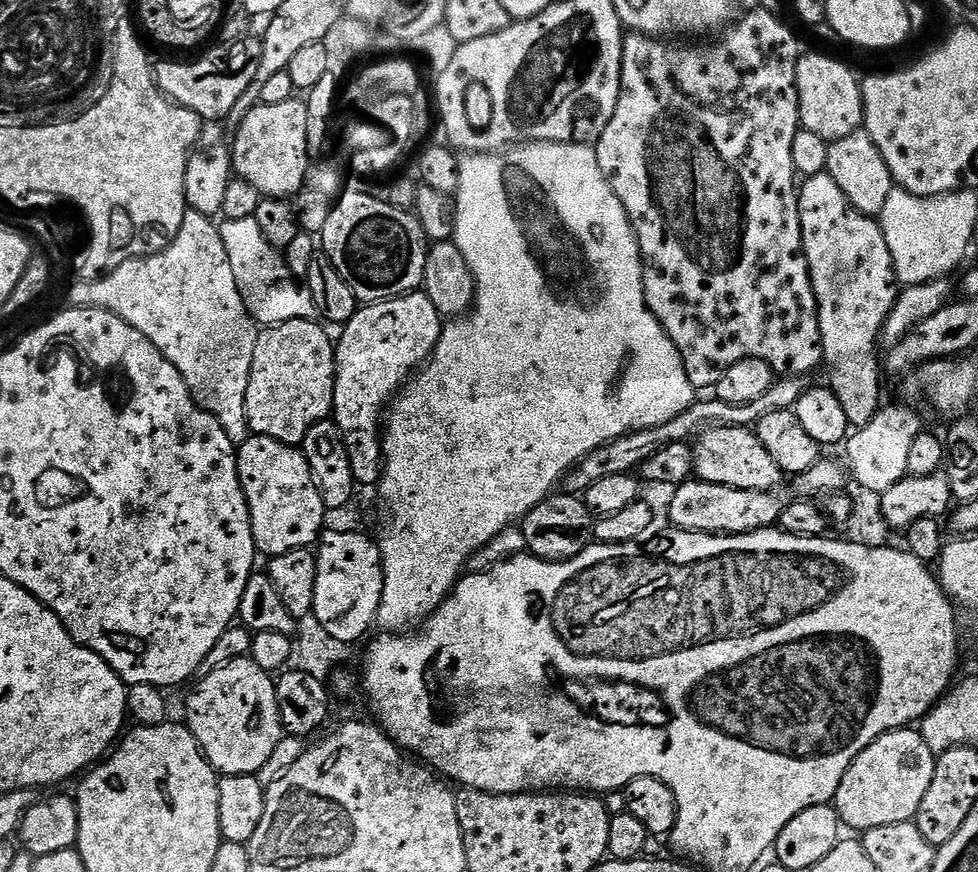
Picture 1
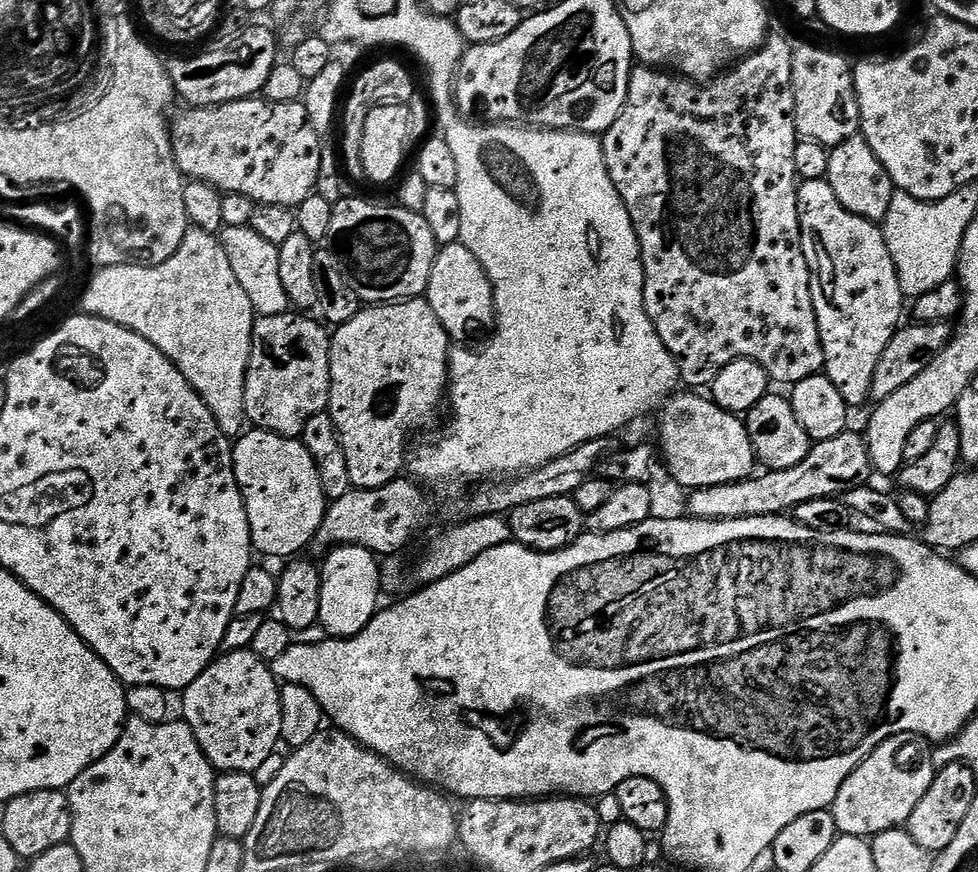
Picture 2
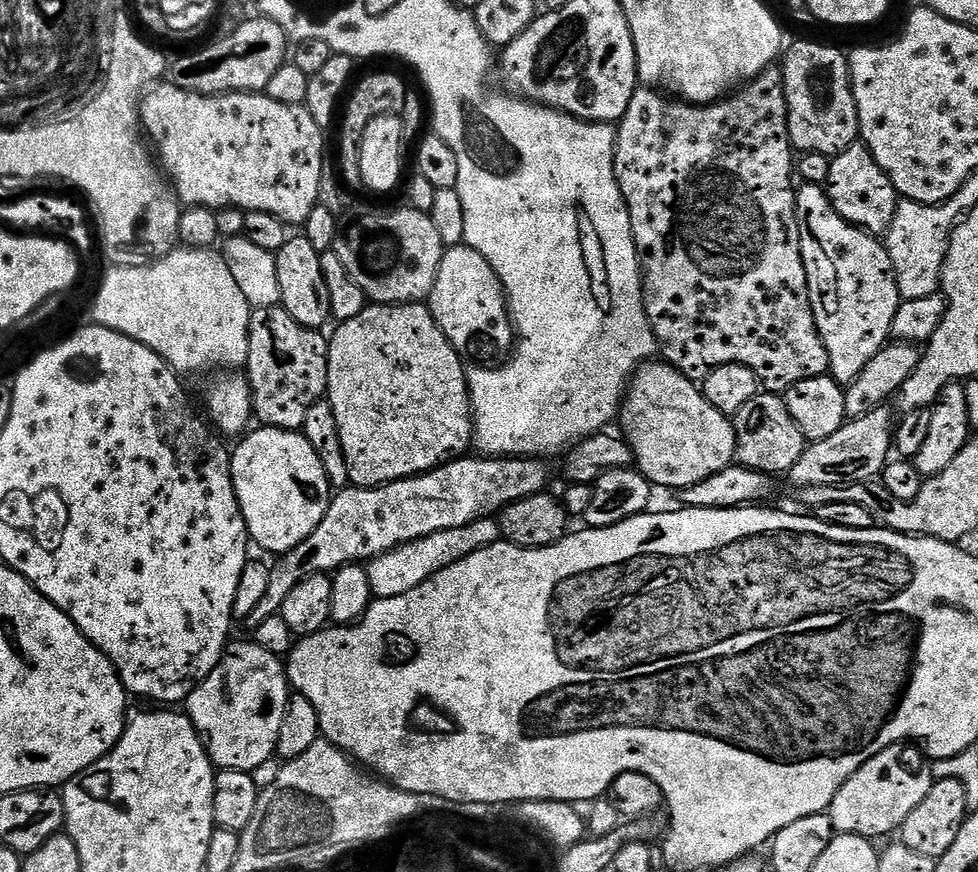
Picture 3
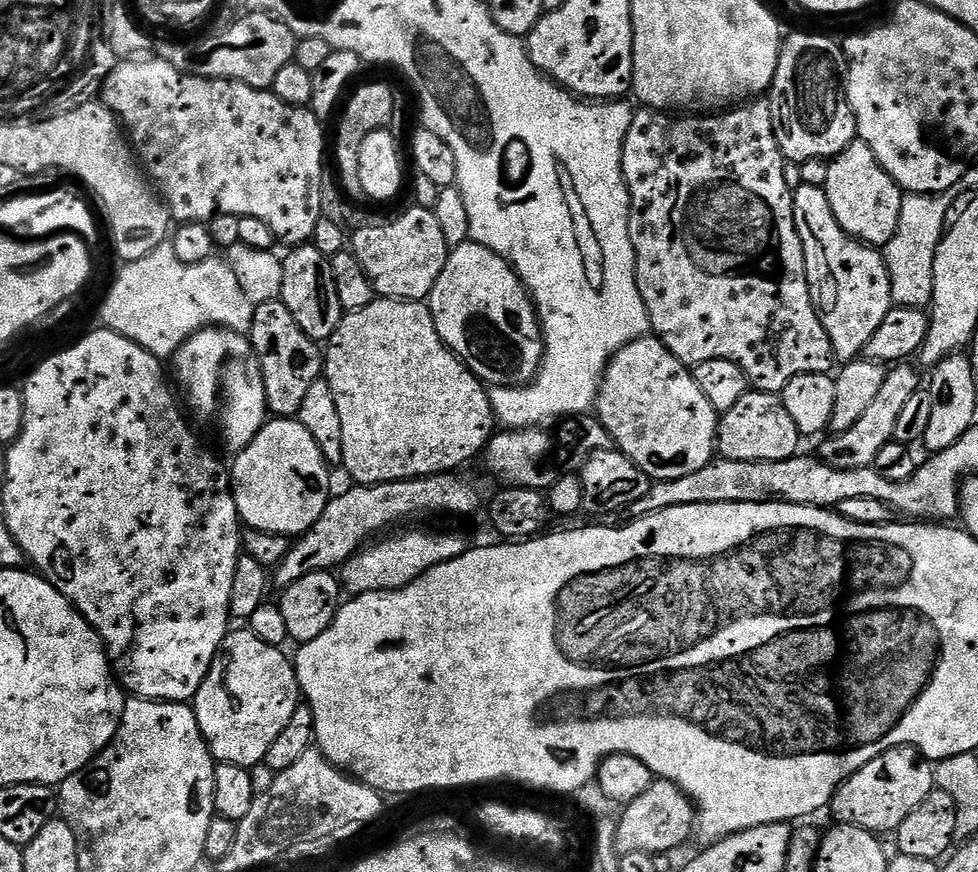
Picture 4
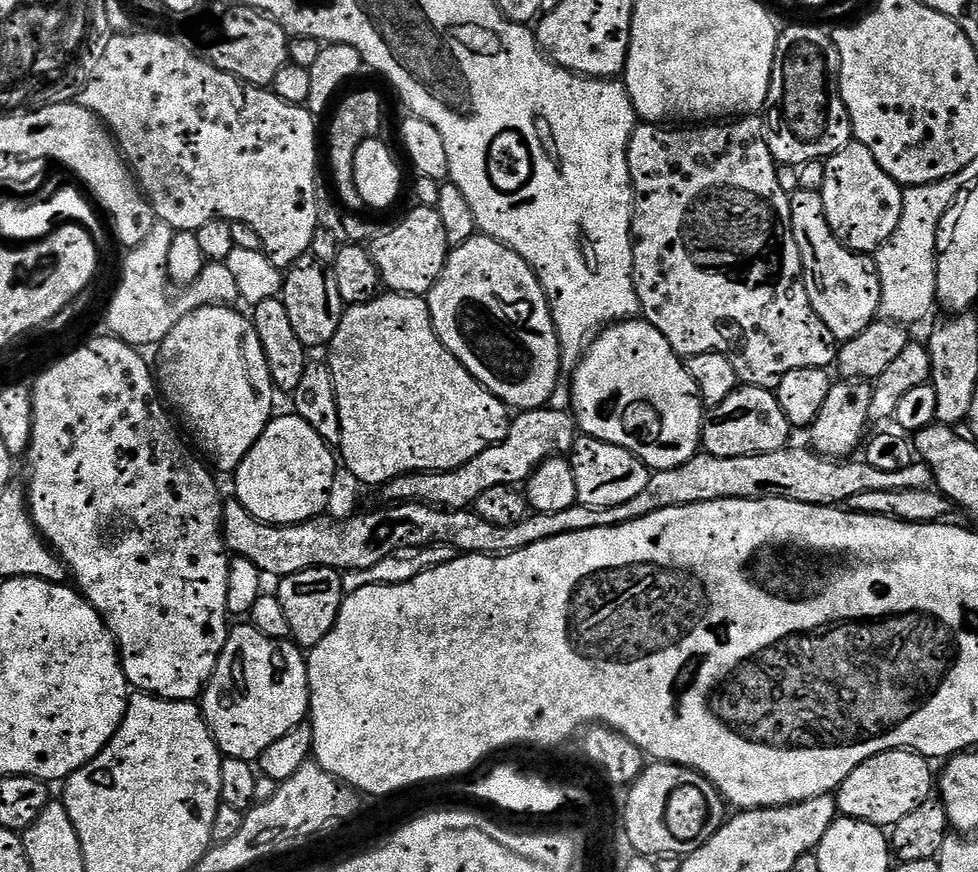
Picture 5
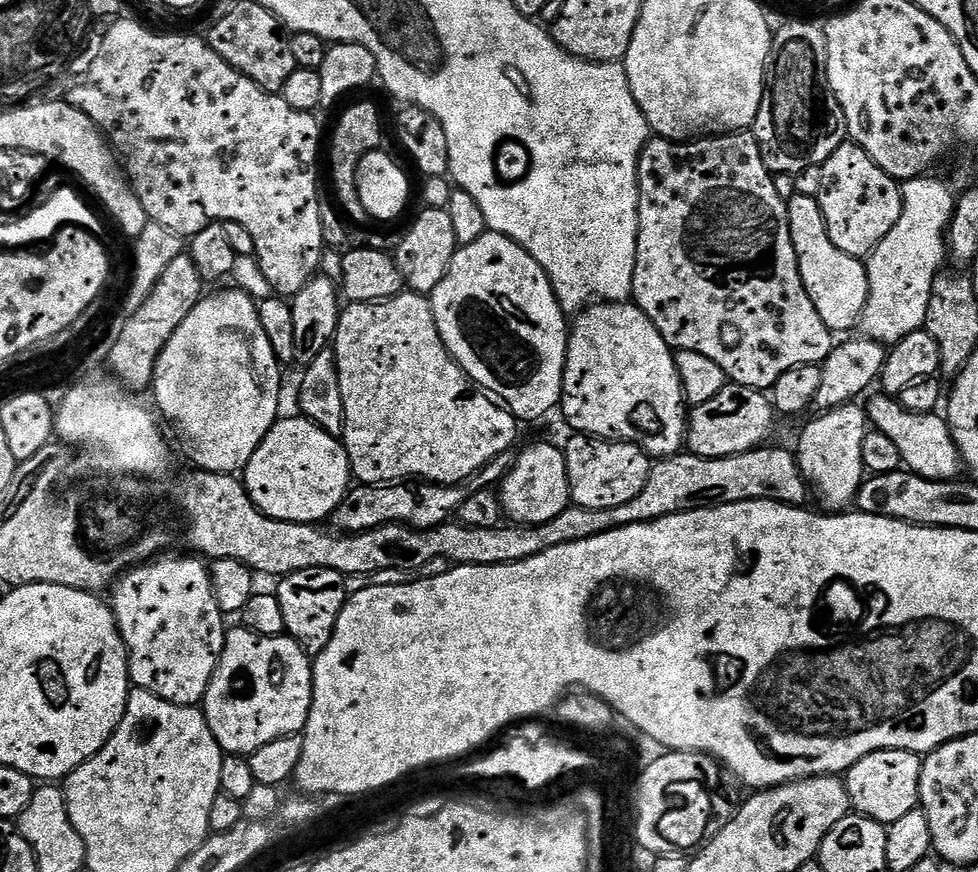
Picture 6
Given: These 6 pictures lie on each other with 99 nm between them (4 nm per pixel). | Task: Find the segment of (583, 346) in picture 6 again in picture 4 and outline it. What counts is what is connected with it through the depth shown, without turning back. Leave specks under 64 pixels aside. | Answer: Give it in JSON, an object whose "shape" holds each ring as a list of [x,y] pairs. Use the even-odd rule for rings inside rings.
{"shape":[[[652,334],[638,338],[634,342],[622,346],[622,350],[618,350],[618,354],[614,354],[614,358],[608,364],[608,369],[604,372],[604,381],[600,384],[600,393],[596,395],[594,415],[597,420],[602,422],[602,426],[606,426],[606,430],[612,435],[613,445],[623,452],[624,455],[629,456],[647,474],[649,481],[652,482],[686,478],[686,474],[694,474],[694,470],[702,470],[702,466],[706,466],[713,460],[718,452],[716,446],[718,414],[714,410],[714,406],[710,406],[710,402],[706,402],[702,390],[698,390],[698,382],[694,382],[689,365],[678,362],[678,358],[674,358],[674,354],[670,354],[670,350],[666,350],[664,343],[657,340],[655,335]]]}

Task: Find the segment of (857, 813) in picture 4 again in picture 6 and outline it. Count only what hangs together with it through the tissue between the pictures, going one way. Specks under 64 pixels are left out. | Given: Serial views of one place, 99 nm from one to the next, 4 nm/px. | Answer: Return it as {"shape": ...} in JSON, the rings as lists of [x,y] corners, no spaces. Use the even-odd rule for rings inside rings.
{"shape":[[[882,750],[866,754],[855,766],[848,769],[849,805],[859,815],[876,820],[885,826],[898,822],[910,814],[920,803],[920,761],[921,757],[906,750]]]}

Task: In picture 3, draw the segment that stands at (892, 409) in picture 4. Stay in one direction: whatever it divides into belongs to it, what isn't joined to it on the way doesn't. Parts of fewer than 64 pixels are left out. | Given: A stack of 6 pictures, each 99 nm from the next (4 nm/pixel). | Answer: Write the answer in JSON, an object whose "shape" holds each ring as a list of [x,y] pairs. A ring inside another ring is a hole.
{"shape":[[[881,406],[865,416],[849,419],[840,427],[838,434],[830,434],[830,438],[809,443],[802,458],[794,462],[790,479],[800,484],[801,489],[814,486],[838,488],[846,484],[875,481],[890,463],[890,457],[894,452],[894,416],[892,420],[890,409],[891,407]]]}

